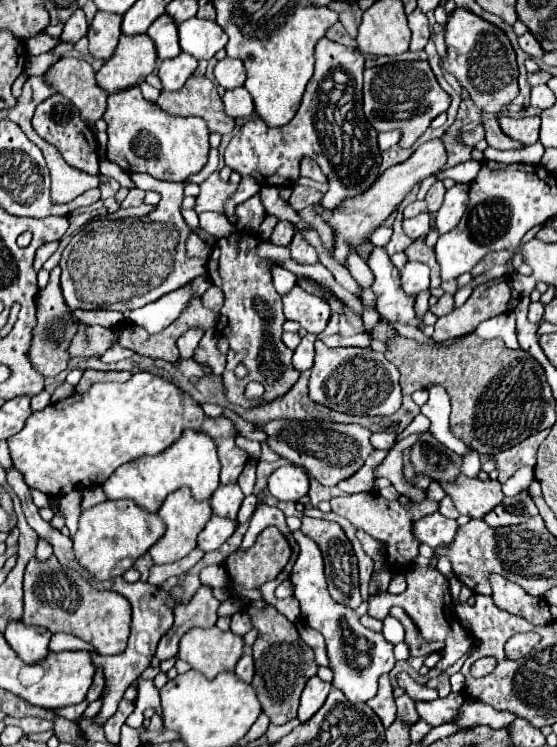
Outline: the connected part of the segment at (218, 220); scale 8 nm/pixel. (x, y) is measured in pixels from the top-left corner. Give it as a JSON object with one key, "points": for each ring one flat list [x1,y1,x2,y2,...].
{"points":[[203,212,198,215,200,225,206,233,214,235,214,237,224,237,224,235,232,235,232,231,236,231,236,227,232,225,232,221,225,216,224,213]]}

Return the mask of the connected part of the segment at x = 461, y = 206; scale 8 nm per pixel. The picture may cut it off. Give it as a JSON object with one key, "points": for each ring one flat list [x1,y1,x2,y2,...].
{"points":[[454,185,446,191,444,203,436,213,436,229,440,235,454,229,468,203,468,185]]}

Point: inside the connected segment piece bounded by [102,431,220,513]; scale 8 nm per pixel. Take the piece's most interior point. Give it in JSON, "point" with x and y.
{"point":[192,462]}

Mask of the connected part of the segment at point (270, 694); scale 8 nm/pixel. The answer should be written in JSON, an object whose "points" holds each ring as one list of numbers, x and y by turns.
{"points":[[248,601,250,605,246,605,244,609,248,611,252,625,258,629,258,639,254,643,254,679,252,679,252,687,258,693,262,711,270,717,270,721,274,725,284,725,290,719,296,719,298,715,298,701,300,701,300,693,306,685,306,681,316,675,318,663,314,661,314,653,312,649,302,643,302,639,298,637,296,625,290,623,284,615,280,615,276,611,276,607,266,605,260,611,256,611,256,607,252,607,252,601]]}

